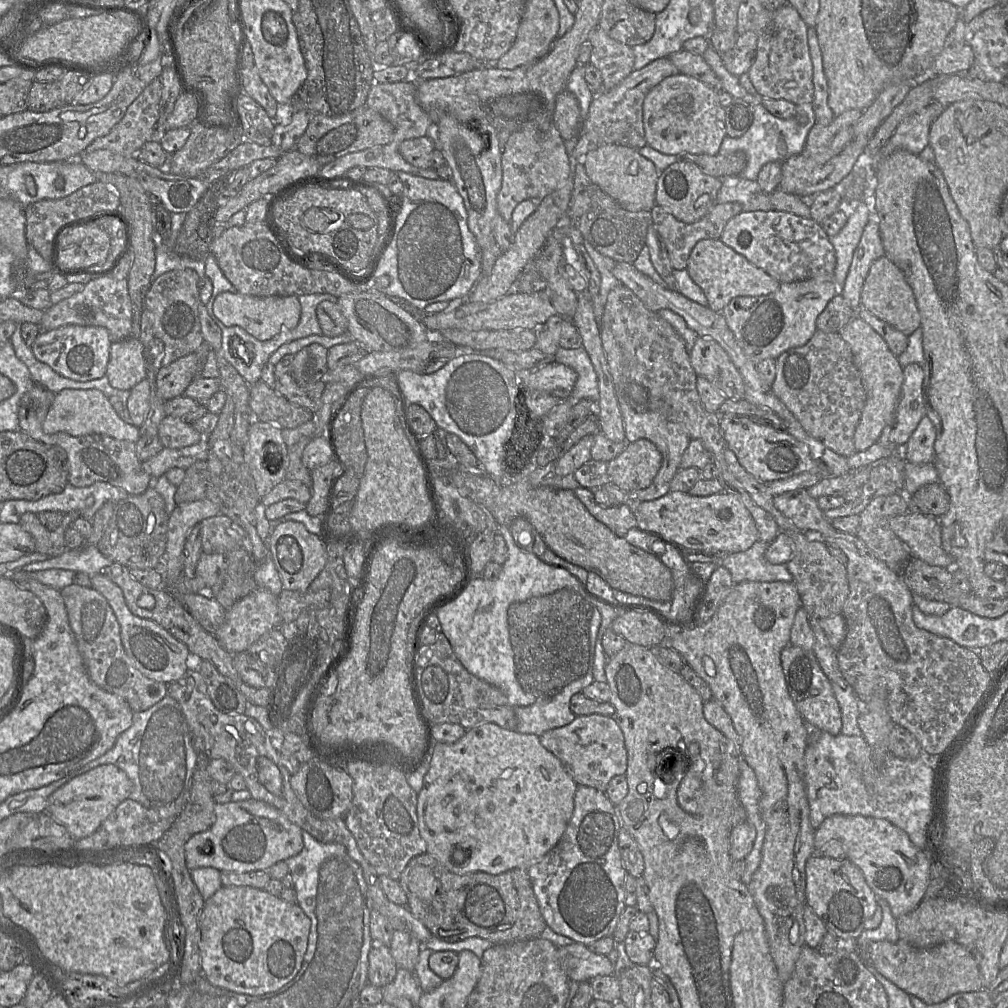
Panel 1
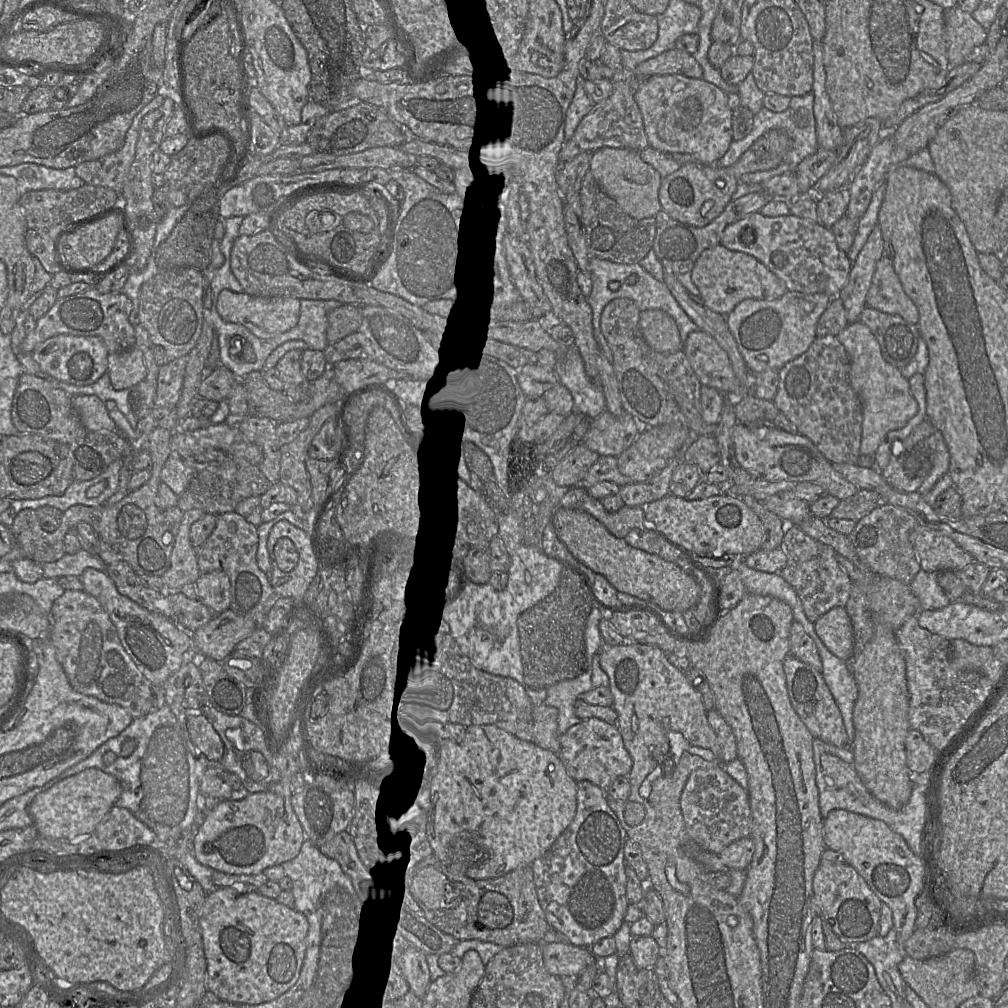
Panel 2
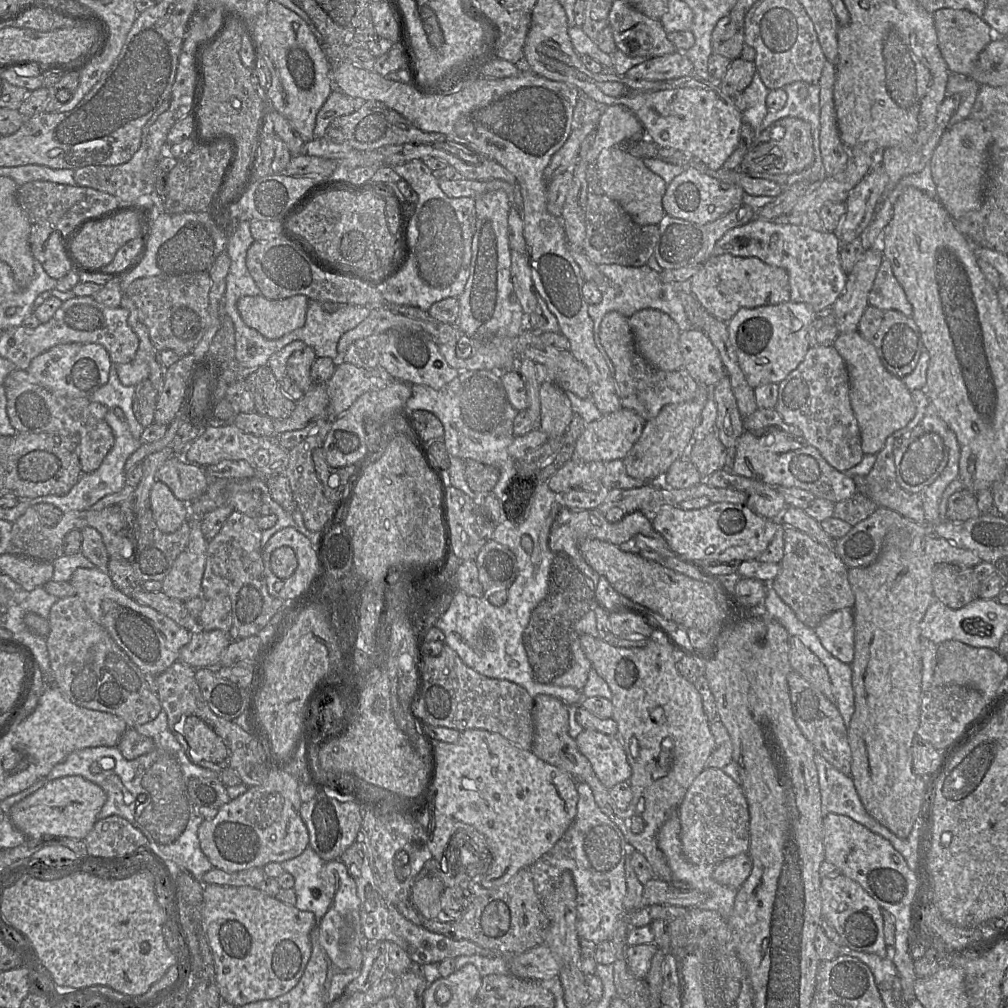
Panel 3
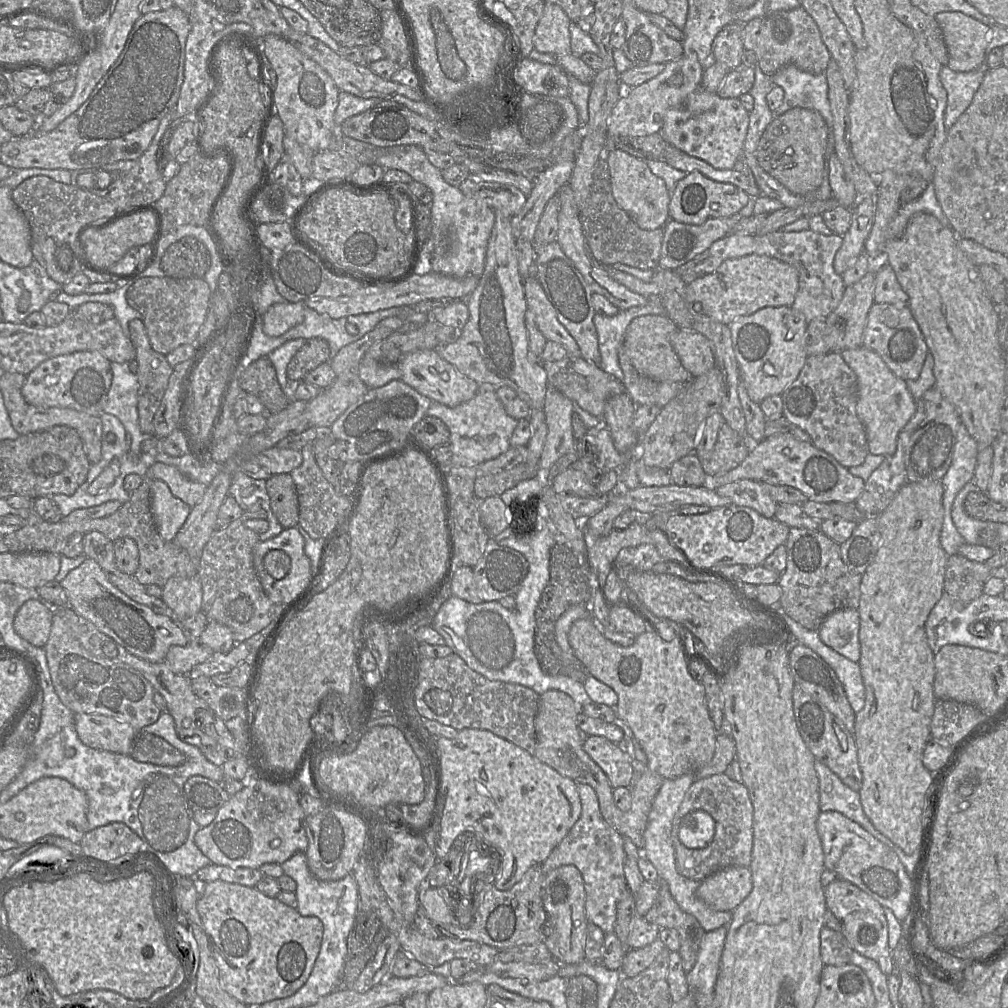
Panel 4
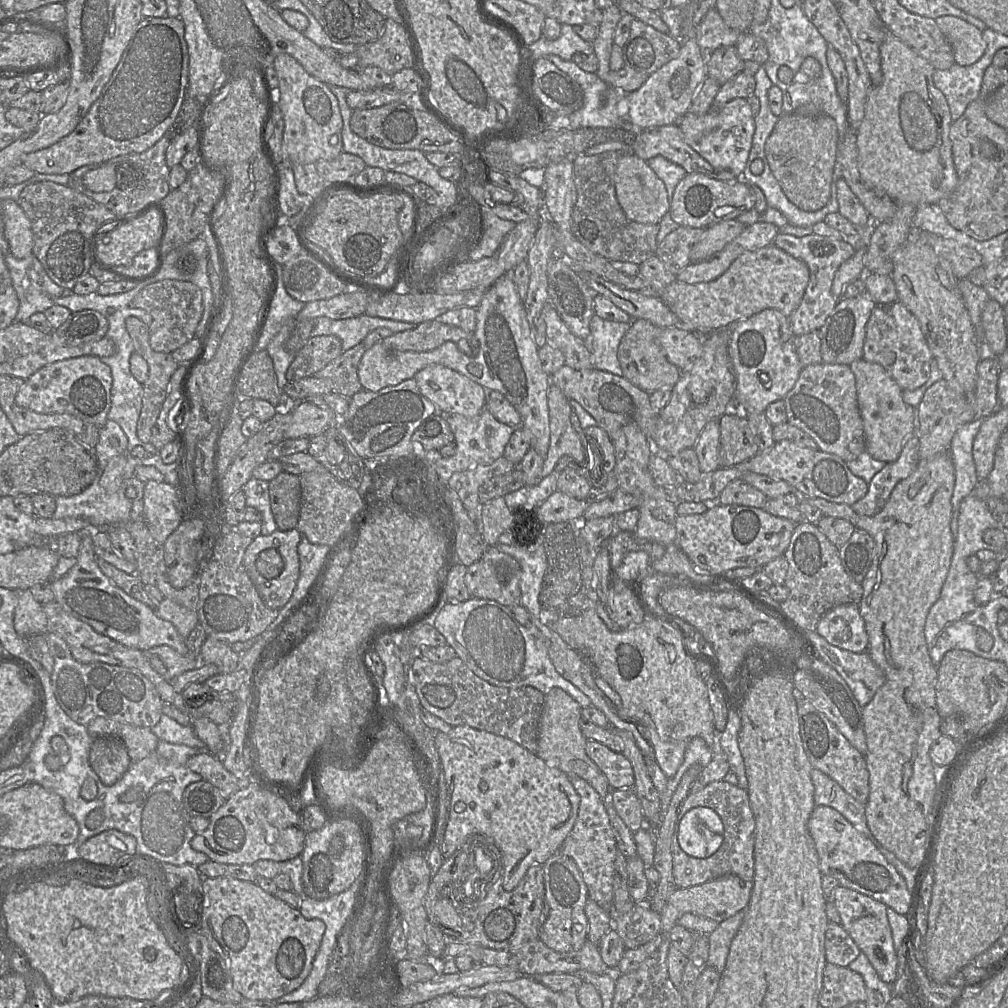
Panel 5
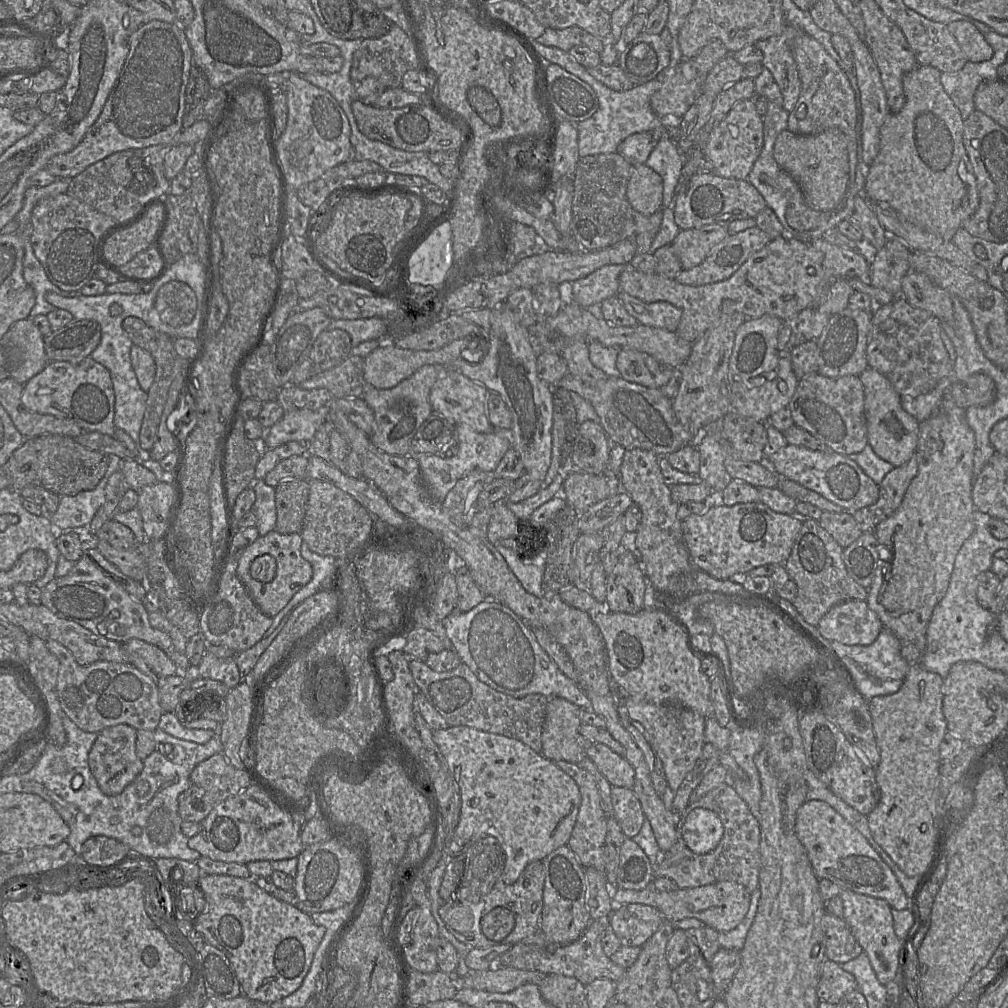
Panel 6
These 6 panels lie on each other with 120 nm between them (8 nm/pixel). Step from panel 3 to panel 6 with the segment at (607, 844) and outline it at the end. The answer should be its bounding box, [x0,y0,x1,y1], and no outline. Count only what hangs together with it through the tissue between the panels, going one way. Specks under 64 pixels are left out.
[553,760,607,872]

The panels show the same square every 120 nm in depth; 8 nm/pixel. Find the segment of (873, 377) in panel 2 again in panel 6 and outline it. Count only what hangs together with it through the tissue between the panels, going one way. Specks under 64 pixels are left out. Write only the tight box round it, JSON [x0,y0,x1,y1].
[859,367,920,467]

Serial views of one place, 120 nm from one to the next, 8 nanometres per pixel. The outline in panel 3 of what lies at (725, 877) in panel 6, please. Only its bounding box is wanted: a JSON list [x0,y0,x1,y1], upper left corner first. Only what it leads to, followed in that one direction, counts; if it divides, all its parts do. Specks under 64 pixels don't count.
[678,768,748,865]

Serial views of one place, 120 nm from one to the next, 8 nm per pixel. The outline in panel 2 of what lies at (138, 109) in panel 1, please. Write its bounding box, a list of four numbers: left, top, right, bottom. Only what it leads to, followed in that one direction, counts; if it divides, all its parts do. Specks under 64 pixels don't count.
[75,93,165,193]

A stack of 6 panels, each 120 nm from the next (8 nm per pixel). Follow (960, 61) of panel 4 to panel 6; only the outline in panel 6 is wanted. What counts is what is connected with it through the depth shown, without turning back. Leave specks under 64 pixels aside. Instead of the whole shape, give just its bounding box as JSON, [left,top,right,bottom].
[947,21,993,62]

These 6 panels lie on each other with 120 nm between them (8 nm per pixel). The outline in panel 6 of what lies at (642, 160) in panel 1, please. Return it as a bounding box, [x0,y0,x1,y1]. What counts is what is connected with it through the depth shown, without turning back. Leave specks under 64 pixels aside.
[626,164,663,215]

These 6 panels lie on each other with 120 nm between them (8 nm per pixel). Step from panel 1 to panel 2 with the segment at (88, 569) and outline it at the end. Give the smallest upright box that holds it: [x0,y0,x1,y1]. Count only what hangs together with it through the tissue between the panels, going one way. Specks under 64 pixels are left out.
[42,548,106,578]

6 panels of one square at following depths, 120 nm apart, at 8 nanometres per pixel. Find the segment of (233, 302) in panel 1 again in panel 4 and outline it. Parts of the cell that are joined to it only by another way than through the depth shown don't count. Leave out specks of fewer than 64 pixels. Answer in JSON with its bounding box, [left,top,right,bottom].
[262,301,305,337]

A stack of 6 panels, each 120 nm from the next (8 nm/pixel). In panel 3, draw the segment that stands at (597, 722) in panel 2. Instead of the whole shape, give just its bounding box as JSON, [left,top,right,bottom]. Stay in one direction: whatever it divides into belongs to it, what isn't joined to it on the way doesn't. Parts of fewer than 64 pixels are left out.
[575,729,632,790]

